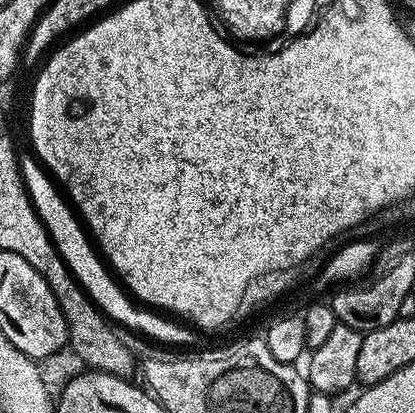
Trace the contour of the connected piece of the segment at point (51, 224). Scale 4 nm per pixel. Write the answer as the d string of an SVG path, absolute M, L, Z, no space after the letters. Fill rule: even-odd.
M22 157L20 163L21 176L25 180L26 190L29 191L29 199L33 201L33 206L37 210L37 215L41 217L41 223L45 226L45 231L49 234L49 238L55 244L57 251L60 252L63 261L69 265L69 271L77 279L81 289L97 303L98 307L114 323L122 322L123 325L130 326L133 330L138 330L136 332L138 335L144 336L149 340L158 338L161 342L174 342L177 346L187 345L192 340L192 332L194 333L194 331L188 325L178 324L176 321L170 320L152 309L138 308L135 305L134 299L122 289L118 279L110 273L106 263L99 257L86 227L79 221L74 207L63 197L62 191L55 185L54 179L47 173L44 165L36 157L28 157ZM168 320L174 323L168 322ZM176 324L181 326L176 326Z

